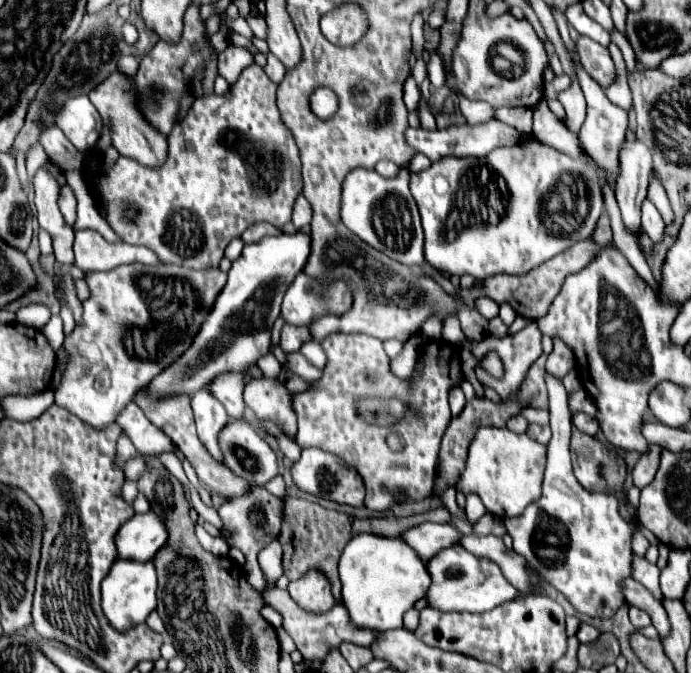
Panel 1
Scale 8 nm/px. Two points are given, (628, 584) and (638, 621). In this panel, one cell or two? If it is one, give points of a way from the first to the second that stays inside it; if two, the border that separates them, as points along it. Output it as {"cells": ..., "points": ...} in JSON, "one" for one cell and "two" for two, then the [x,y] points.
{"cells":"two","points":[[631,606],[639,607],[640,609],[646,611],[646,613],[648,613],[648,615],[650,615],[651,617],[651,624]]}

